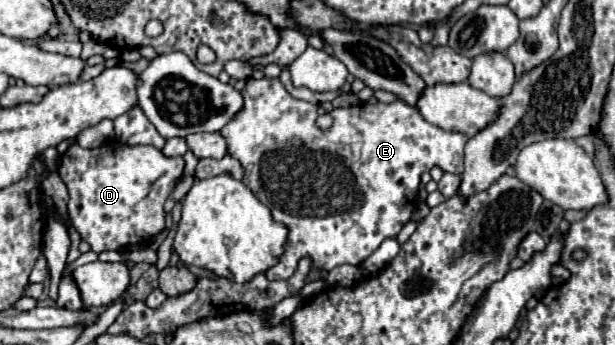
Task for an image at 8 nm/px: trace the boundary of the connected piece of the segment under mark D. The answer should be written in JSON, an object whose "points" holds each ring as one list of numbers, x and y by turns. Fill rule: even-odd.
{"points":[[76,142,62,156,58,176,64,180,70,200,68,214,96,254,106,250,122,252,126,246,150,242,164,230,164,202,172,194,184,170,184,160,166,158,154,146,104,144,86,150]]}

